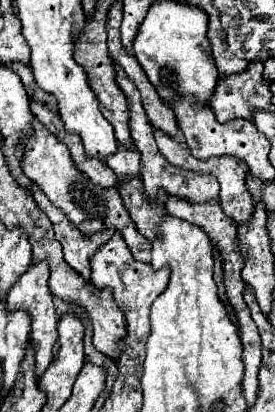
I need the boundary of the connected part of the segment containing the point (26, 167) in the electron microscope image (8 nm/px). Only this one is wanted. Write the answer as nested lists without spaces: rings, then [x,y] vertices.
[[[35,120],[35,132],[33,132],[31,140],[27,140],[27,148],[25,148],[25,154],[23,154],[23,172],[81,230],[83,236],[93,236],[99,230],[115,228],[125,238],[125,242],[127,242],[127,246],[129,246],[135,260],[139,260],[143,264],[151,262],[151,242],[137,232],[135,224],[131,224],[129,212],[125,210],[125,206],[121,202],[119,190],[117,188],[101,190],[95,184],[91,184],[87,180],[87,176],[83,176],[73,166],[73,160],[69,156],[69,148],[65,144],[57,142],[55,136],[51,132],[47,132],[43,128],[43,124],[39,124],[37,120]]]

